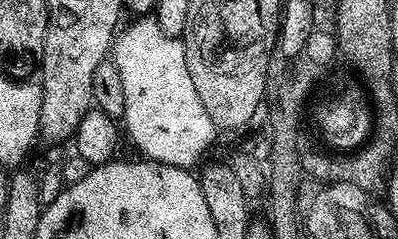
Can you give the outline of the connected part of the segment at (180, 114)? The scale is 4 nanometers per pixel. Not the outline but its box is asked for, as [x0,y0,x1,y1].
[113,16,215,167]

